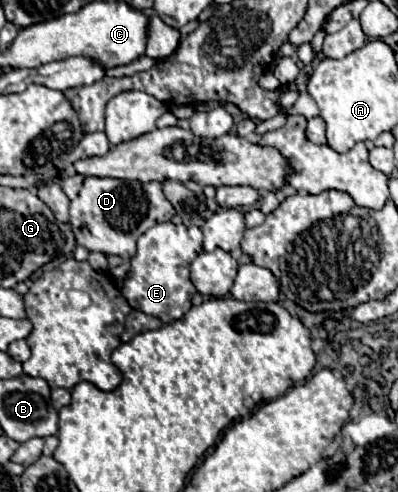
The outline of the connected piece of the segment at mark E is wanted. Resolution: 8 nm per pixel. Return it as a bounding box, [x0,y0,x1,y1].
[123,222,203,324]

